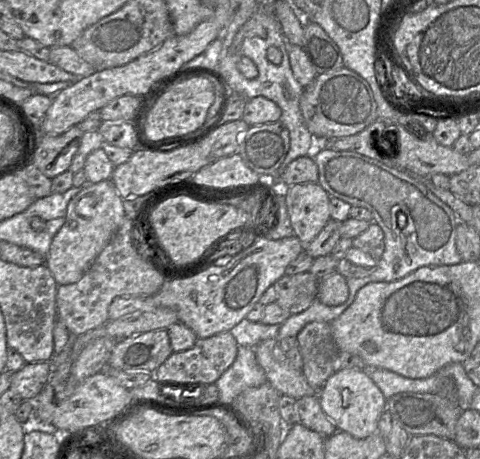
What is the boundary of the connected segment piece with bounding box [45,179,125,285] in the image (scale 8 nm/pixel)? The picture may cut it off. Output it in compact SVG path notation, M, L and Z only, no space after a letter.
M111 179L89 185L68 203L65 223L54 236L45 265L58 285L79 281L108 244L125 217L123 199Z

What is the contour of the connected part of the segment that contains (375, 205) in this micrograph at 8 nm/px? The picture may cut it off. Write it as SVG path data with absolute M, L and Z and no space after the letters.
M316 141L315 149L311 152L311 154L309 154L307 156L311 156L314 159L315 163L317 164L318 183L330 195L330 197L335 197L340 200L343 200L344 202L347 202L348 204L350 204L351 206L354 206L354 207L366 208L367 210L369 210L372 213L373 222L378 224L381 227L381 229L383 230L384 237L385 237L385 250L384 250L384 253L383 253L381 259L379 260L379 266L373 274L371 274L370 276L367 276L365 278L346 279L347 285L349 287L349 297L346 300L346 302L344 302L343 304L341 304L339 306L327 306L327 305L324 305L322 302L320 302L319 299L315 299L313 301L313 303L306 310L304 310L298 314L290 315L289 318L287 320L285 320L284 323L282 323L280 325L280 329L279 329L277 337L276 337L278 342L280 340L282 340L283 338L297 336L297 334L302 330L302 328L310 322L328 322L328 323L332 322L333 320L338 318L349 306L351 306L351 304L355 300L357 292L362 287L364 287L365 285L367 285L369 283L393 282L393 281L404 278L408 274L414 272L415 270L417 270L421 267L438 266L438 265L457 265L463 261L460 254L457 251L457 226L459 223L461 223L460 220L458 219L458 217L456 216L454 211L447 204L445 204L443 201L441 201L438 197L436 197L432 193L432 191L427 186L425 186L422 182L412 178L407 173L404 173L404 172L399 171L397 169L388 167L388 166L384 165L383 163L381 163L375 159L369 158L367 156L364 156L360 153L357 153L354 151L333 150L330 147L317 146L317 141Z

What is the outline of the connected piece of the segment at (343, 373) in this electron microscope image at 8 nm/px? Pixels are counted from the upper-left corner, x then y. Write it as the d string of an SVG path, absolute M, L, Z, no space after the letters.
M337 369L318 392L320 406L338 431L347 432L357 439L378 431L378 421L386 410L387 399L369 376L368 369Z

